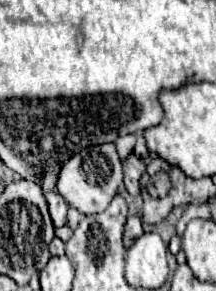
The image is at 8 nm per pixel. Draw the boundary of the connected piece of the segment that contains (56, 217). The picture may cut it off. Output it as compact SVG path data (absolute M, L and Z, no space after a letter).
M45 192L45 198L47 198L47 204L49 204L53 224L57 228L67 224L67 202L63 200L63 196L57 194L57 192Z

